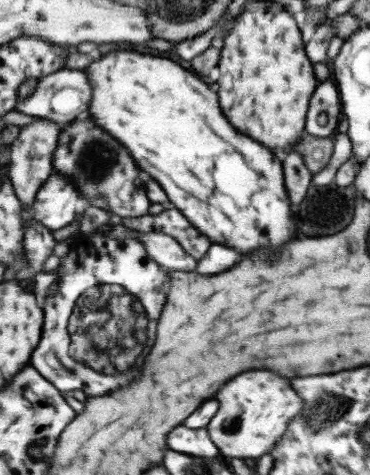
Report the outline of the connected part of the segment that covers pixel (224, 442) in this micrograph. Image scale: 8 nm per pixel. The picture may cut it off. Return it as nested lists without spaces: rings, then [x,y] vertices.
[[[248,371],[234,377],[234,381],[222,387],[222,393],[218,393],[216,399],[220,401],[220,411],[208,425],[208,431],[224,455],[240,459],[258,459],[260,455],[266,455],[284,433],[286,423],[302,407],[302,401],[290,389],[288,379],[270,371]]]

